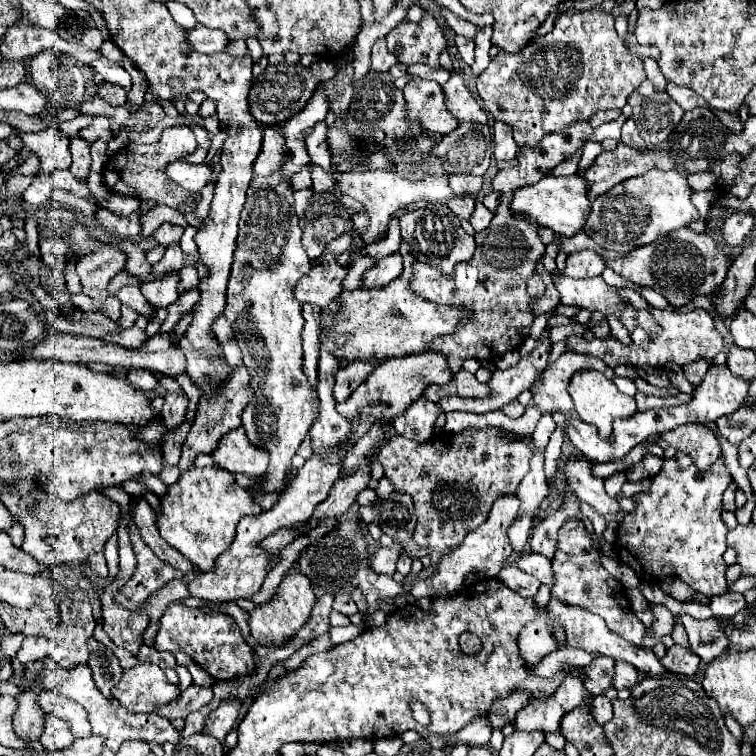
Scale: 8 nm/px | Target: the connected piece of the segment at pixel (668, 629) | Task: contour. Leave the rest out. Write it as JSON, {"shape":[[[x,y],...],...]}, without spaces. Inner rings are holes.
{"shape":[[[653,604],[653,612],[653,624],[649,630],[645,630],[645,638],[639,648],[653,648],[657,642],[661,642],[663,636],[673,632],[673,614],[659,604]]]}

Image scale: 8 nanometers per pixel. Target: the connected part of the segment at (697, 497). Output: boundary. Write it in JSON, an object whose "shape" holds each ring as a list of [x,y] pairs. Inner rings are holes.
{"shape":[[[723,458],[709,470],[697,470],[697,466],[679,470],[675,460],[665,460],[661,472],[653,476],[651,490],[635,496],[637,508],[619,524],[621,562],[633,568],[641,582],[659,584],[673,576],[707,598],[721,596],[729,590],[723,560],[729,530],[721,520],[721,496],[729,484],[731,476]]]}

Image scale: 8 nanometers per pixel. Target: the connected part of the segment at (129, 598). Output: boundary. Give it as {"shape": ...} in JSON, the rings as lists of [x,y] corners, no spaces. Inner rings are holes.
{"shape":[[[131,499],[129,503],[128,512],[130,512],[131,516],[130,539],[137,559],[137,570],[135,570],[135,574],[131,576],[131,580],[129,580],[129,582],[123,586],[123,590],[117,594],[117,602],[119,602],[121,606],[129,608],[129,610],[139,610],[139,608],[143,608],[143,606],[147,604],[149,596],[153,596],[153,594],[155,594],[159,588],[163,588],[165,584],[173,582],[175,578],[183,578],[185,574],[183,574],[181,570],[173,568],[171,564],[165,564],[163,560],[159,560],[159,558],[155,556],[155,552],[153,552],[153,550],[151,550],[151,548],[149,548],[149,546],[143,542],[137,526],[135,526],[135,523],[133,522],[133,511],[130,507],[132,501],[133,499]]]}

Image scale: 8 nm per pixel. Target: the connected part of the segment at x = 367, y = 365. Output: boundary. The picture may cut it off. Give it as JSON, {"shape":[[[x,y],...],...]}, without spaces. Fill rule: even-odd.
{"shape":[[[357,360],[357,362],[349,362],[345,368],[341,368],[341,372],[337,372],[337,384],[333,388],[333,396],[337,402],[345,402],[351,392],[365,382],[365,376],[369,376],[369,372],[373,372],[373,368],[379,364],[379,360]]]}

